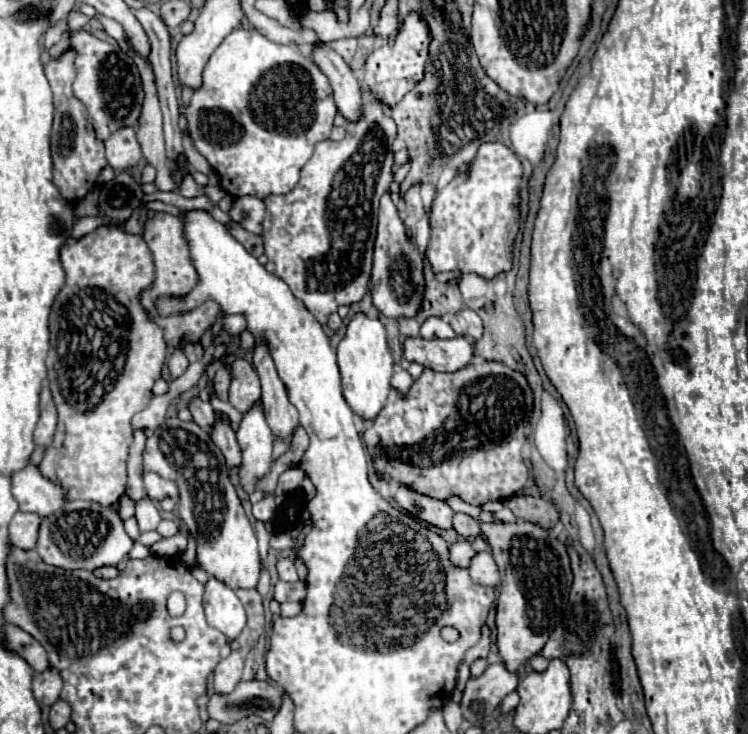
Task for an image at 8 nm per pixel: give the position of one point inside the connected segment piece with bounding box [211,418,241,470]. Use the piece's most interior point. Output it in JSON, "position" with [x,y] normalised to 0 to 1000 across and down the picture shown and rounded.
{"position":[299,597]}

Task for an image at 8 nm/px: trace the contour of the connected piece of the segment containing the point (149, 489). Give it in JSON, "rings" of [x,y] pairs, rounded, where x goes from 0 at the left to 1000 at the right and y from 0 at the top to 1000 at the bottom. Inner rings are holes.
{"rings":[[[205,643],[194,646],[191,651],[194,657],[194,670],[202,681],[218,681],[218,678],[237,678],[239,676],[239,668],[237,668],[237,659],[231,654],[221,654]]]}

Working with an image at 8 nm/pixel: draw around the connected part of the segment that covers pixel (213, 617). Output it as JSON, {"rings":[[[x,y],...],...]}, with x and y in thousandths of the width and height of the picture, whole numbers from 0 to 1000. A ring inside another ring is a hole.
{"rings":[[[285,785],[274,796],[271,826],[277,847],[285,856],[295,858],[306,872],[314,872],[328,856],[328,831],[322,826],[322,817],[309,801],[303,801]]]}

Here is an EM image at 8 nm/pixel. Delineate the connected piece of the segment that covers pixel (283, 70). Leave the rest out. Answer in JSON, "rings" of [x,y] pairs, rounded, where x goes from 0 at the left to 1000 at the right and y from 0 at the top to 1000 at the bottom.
{"rings":[[[317,38],[282,74],[271,112],[261,123],[253,144],[245,147],[253,185],[295,243],[295,256],[309,267],[357,270],[362,264],[384,264],[400,248],[405,223],[416,215],[424,193],[440,191],[451,144],[437,104],[386,60],[370,60],[344,41]]]}

